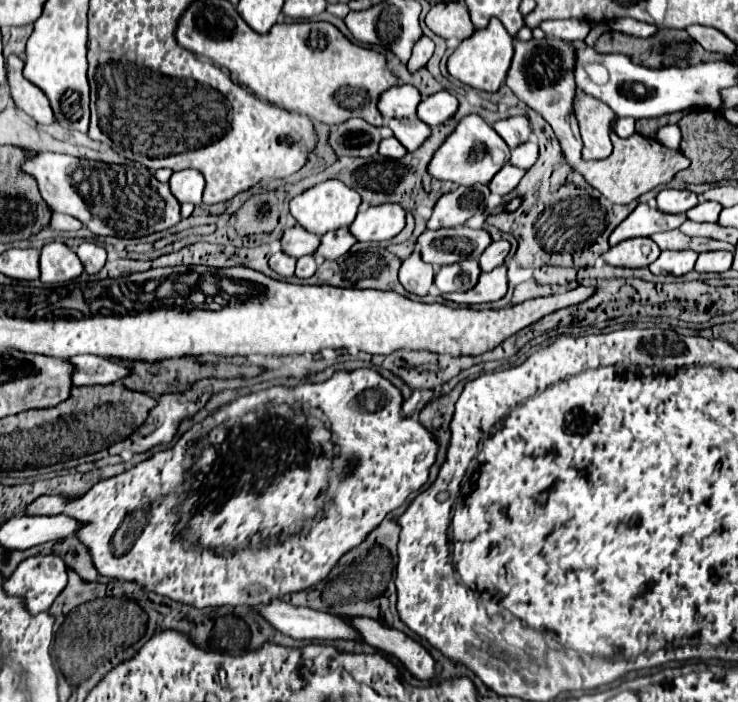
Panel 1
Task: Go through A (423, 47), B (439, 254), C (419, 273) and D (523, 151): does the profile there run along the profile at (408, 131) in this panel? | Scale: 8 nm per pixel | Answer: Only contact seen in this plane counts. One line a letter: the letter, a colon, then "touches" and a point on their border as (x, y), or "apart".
A: apart
B: apart
C: apart
D: apart

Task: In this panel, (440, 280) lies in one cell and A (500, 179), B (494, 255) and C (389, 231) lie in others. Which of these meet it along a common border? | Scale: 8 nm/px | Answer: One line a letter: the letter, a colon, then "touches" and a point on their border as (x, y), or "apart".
A: apart
B: touches (479, 267)
C: apart

